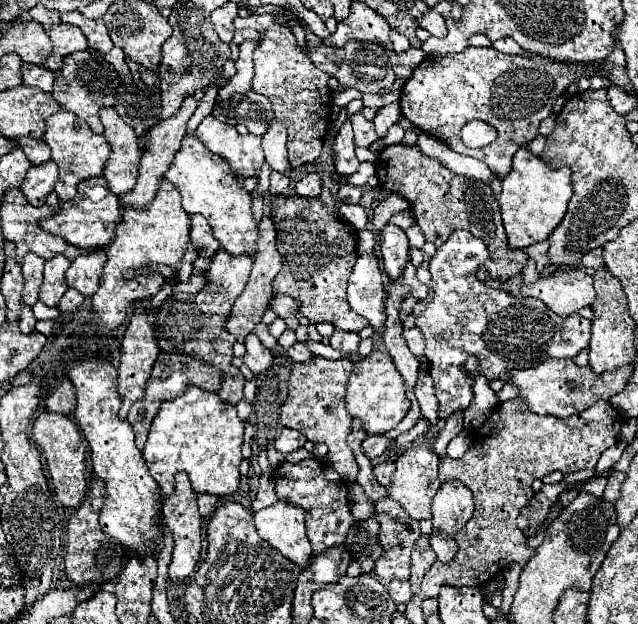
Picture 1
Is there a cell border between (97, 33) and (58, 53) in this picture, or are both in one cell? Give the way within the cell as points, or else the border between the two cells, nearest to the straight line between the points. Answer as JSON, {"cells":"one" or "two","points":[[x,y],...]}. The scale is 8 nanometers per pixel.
{"cells":"two","points":[[58,21],[74,24],[75,26],[77,26],[77,28],[80,28],[83,31],[83,34],[87,37],[88,48]]}

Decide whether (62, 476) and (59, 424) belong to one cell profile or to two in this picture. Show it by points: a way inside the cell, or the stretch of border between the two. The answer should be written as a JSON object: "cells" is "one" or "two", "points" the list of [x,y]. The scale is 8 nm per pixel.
{"cells":"one","points":[[61,449]]}

